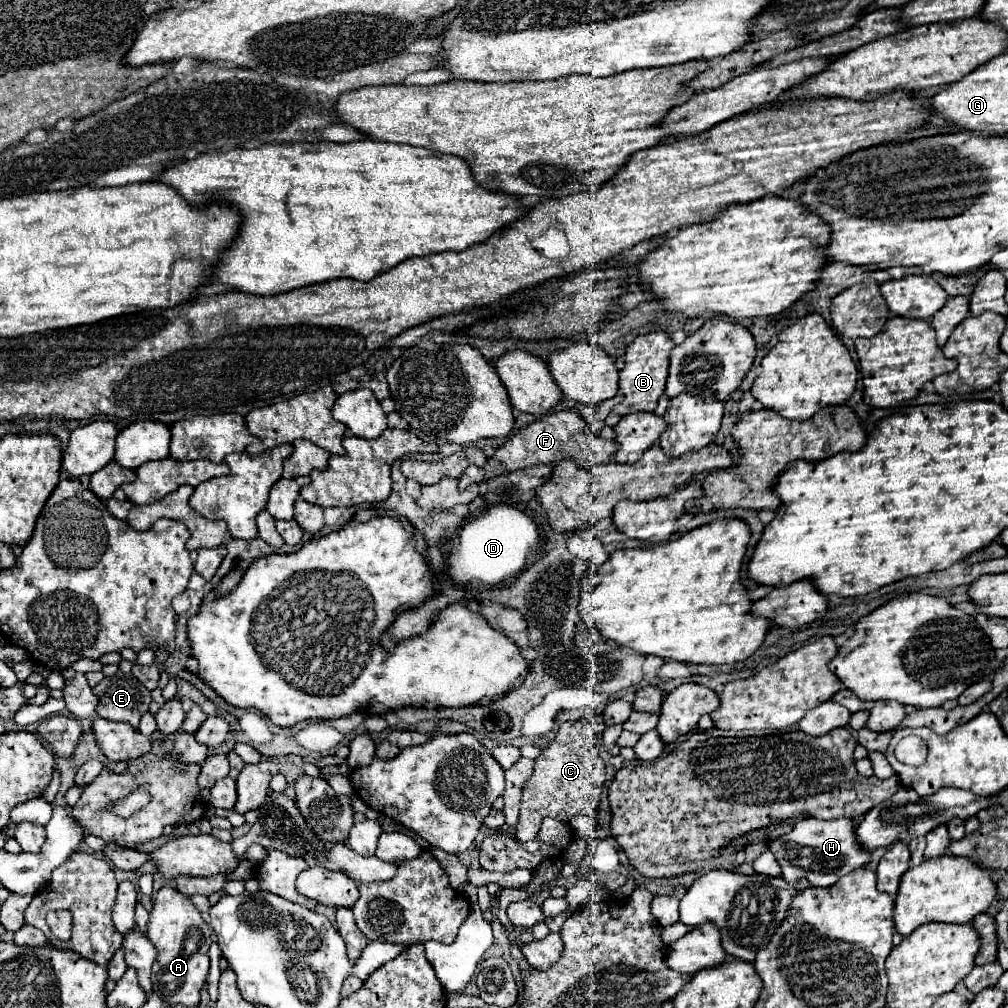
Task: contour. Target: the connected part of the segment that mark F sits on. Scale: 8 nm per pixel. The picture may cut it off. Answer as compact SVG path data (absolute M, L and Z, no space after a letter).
M555 411L551 415L545 415L539 421L533 421L525 429L517 431L511 439L507 439L505 445L501 445L495 451L495 455L483 467L471 465L459 477L459 489L463 491L471 483L481 483L481 481L487 481L495 475L511 473L511 471L517 471L517 469L527 469L527 467L533 467L533 465L539 465L539 463L555 465L563 459L571 459L577 465L581 465L583 469L591 469L595 465L611 463L617 449L619 449L619 445L615 441L605 441L605 439L593 435L591 429L587 429L587 423L579 413L575 413L575 411Z

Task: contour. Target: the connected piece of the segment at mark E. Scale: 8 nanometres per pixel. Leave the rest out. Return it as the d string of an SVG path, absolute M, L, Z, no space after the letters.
M117 671L111 677L105 677L93 693L99 699L97 715L109 721L125 721L139 729L139 719L149 711L151 693L131 675Z

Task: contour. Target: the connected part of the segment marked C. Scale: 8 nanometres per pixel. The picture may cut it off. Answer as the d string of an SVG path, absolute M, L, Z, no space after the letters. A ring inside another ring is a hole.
M565 721L553 743L541 751L535 759L535 771L523 787L521 815L515 831L515 839L527 843L535 839L541 821L545 817L571 821L575 815L595 817L601 805L601 791L605 783L605 763L601 759L597 735L587 721ZM595 813L595 815L593 815Z

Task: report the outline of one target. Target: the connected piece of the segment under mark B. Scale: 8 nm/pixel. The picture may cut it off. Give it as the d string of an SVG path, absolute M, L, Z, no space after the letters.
M651 331L647 335L637 337L625 353L625 367L619 373L619 393L623 401L615 405L613 413L623 417L633 411L655 411L659 397L665 393L667 383L667 369L669 369L669 353L675 347L671 337L665 331Z

